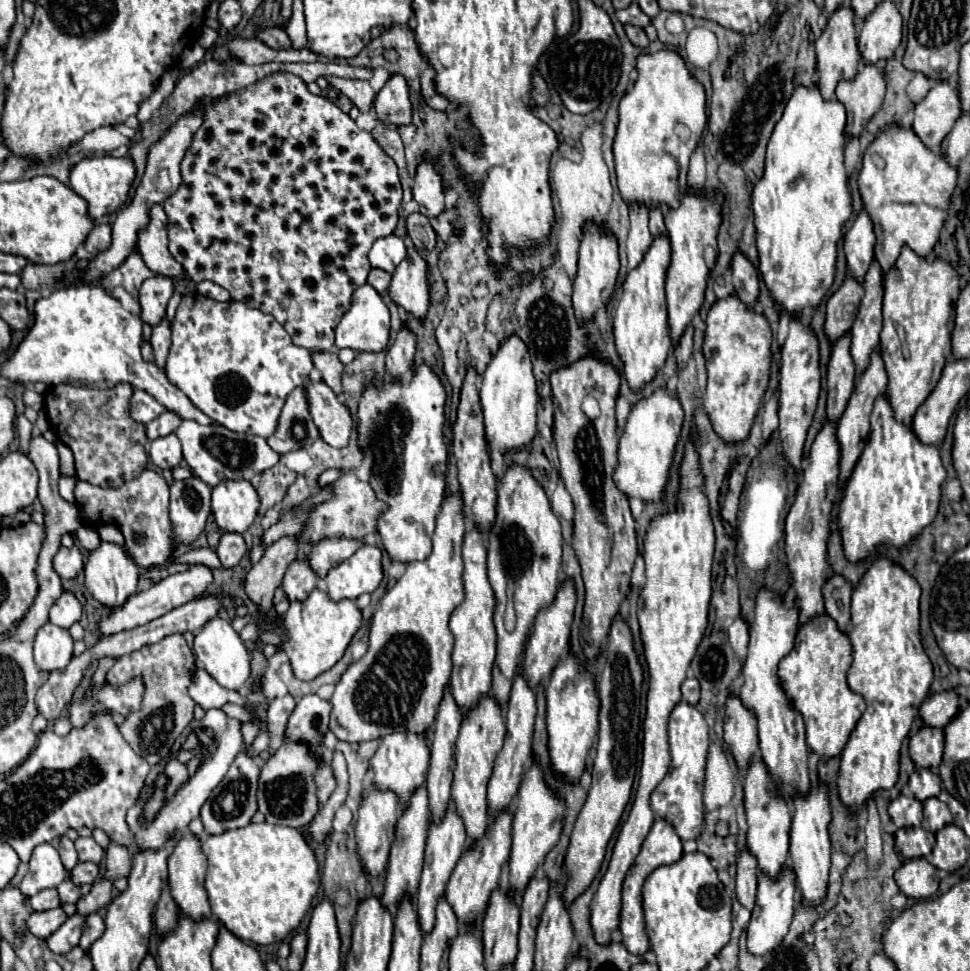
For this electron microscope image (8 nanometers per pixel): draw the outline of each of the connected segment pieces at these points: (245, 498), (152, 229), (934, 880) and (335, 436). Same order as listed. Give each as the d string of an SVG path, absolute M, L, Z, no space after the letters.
M221 482L213 488L211 512L223 532L245 532L257 518L259 498L249 482Z
M155 204L151 208L151 222L147 224L145 230L139 232L137 250L151 272L169 276L173 280L187 278L183 266L175 262L175 258L167 248L167 214L163 206Z
M925 858L907 860L895 872L895 882L905 896L915 900L925 900L937 894L939 870L933 864L929 864Z
M307 380L305 396L309 404L309 414L319 428L321 438L335 448L347 446L353 420L345 404L337 400L333 390L325 382Z

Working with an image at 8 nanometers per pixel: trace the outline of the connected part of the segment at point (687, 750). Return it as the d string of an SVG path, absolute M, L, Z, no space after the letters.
M679 702L669 716L669 750L671 750L671 768L669 774L651 794L651 810L659 818L667 820L675 828L681 840L691 840L701 834L705 816L703 780L709 752L709 726L703 714L687 702Z

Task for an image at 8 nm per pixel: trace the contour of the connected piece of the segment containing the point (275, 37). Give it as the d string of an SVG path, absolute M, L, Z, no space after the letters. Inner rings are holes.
M271 26L271 28L263 28L257 32L257 38L261 42L265 42L271 48L291 48L291 40L287 36L287 32L279 26Z

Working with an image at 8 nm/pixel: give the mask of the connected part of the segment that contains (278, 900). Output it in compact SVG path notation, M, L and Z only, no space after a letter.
M249 824L245 828L229 830L219 836L209 836L203 840L203 852L207 856L207 876L205 890L209 896L213 916L237 938L267 946L285 940L303 920L311 906L313 896L319 890L319 866L313 850L309 848L305 836L295 828L271 826L271 824Z

